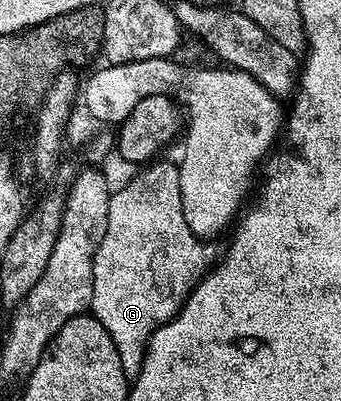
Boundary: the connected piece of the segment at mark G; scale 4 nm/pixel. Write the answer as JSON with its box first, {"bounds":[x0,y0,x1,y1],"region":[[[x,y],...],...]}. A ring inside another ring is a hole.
{"bounds":[89,162,212,380],"region":[[[161,162],[147,165],[143,174],[136,175],[127,186],[122,186],[119,190],[117,187],[111,193],[108,228],[104,232],[104,240],[100,240],[100,248],[96,248],[92,264],[92,300],[89,313],[100,320],[108,336],[112,336],[116,352],[120,352],[120,364],[124,364],[124,372],[130,380],[138,377],[151,336],[171,318],[178,317],[182,305],[212,266],[210,254],[206,251],[207,243],[199,240],[184,220],[180,196],[180,176],[183,171],[170,162]]]}

